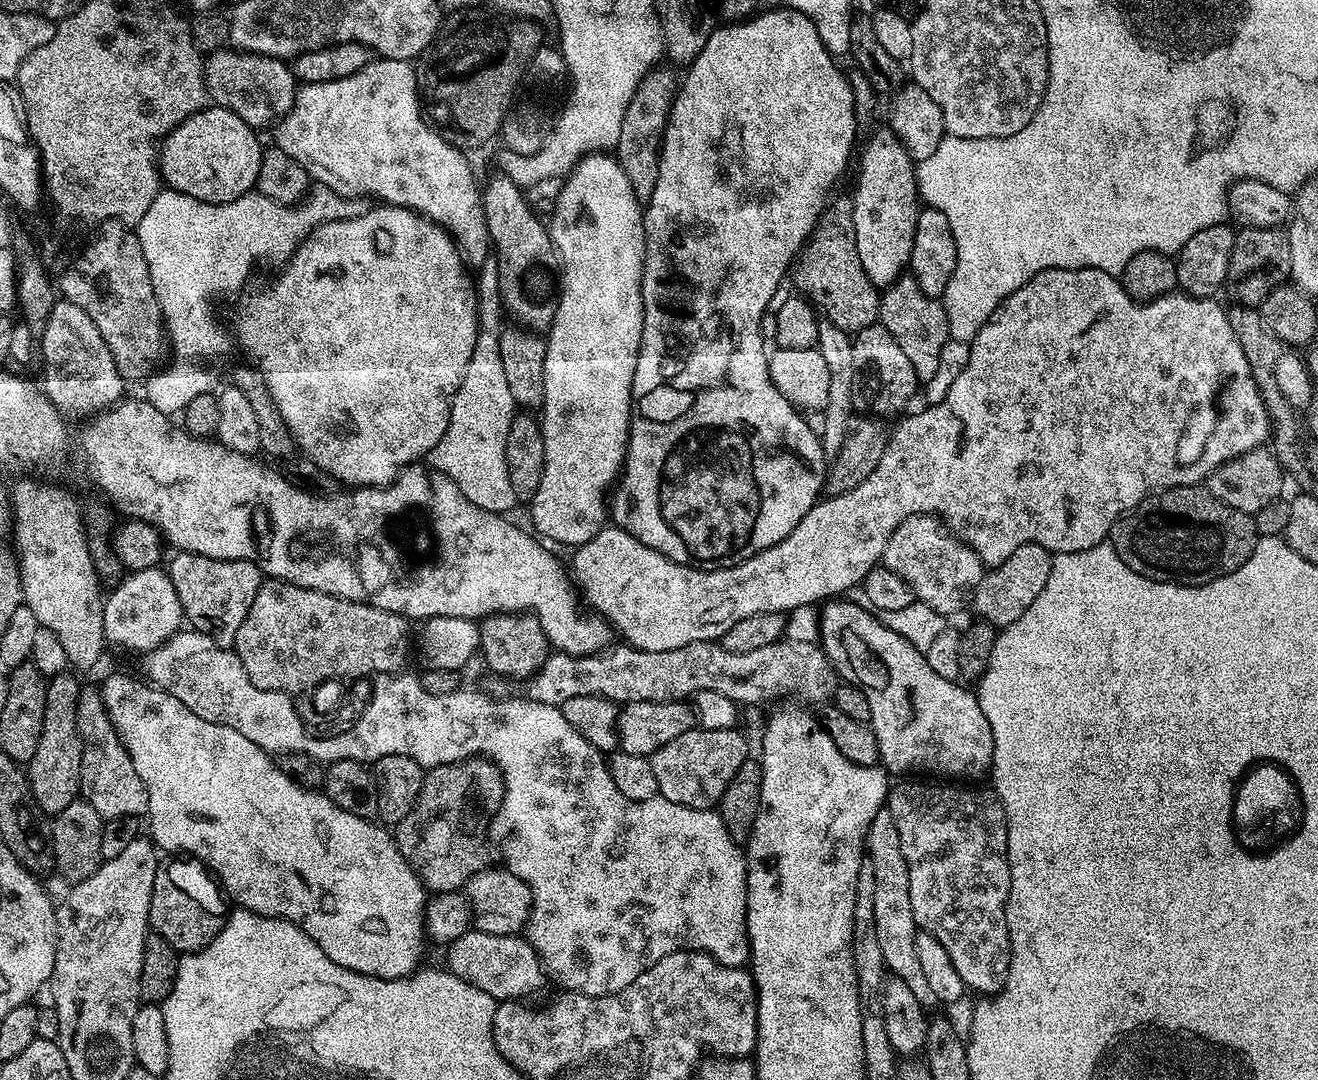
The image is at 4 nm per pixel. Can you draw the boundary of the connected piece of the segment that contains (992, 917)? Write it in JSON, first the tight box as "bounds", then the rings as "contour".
{"bounds":[886,778,1010,994],"contour":[[[908,778],[905,784],[891,785],[886,801],[886,807],[890,814],[894,814],[894,826],[898,826],[898,838],[902,838],[902,854],[906,858],[906,866],[910,874],[910,906],[914,906],[914,918],[917,925],[923,931],[929,932],[942,946],[946,946],[946,954],[950,954],[950,962],[954,962],[954,970],[962,978],[965,989],[980,994],[995,994],[1004,986],[1004,980],[1008,977],[1010,966],[1010,930],[1006,926],[1006,902],[1010,890],[1010,866],[1008,865],[1008,827],[1004,817],[1004,807],[995,791],[987,787],[968,786],[972,788],[959,788],[956,782],[929,782],[924,778]]]}

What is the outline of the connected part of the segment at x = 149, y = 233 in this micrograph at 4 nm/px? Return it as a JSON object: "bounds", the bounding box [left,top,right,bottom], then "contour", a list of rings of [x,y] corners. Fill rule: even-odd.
{"bounds":[135,184,362,392],"contour":[[[325,184],[309,187],[306,195],[299,202],[289,206],[279,204],[266,198],[258,191],[247,192],[242,198],[234,198],[234,202],[211,204],[198,198],[190,198],[190,194],[162,190],[150,202],[150,210],[142,214],[139,224],[135,225],[136,237],[142,242],[142,255],[146,258],[146,270],[150,270],[150,286],[154,286],[154,298],[158,298],[160,315],[164,317],[164,327],[170,348],[176,351],[180,360],[185,360],[184,372],[180,368],[168,368],[164,372],[164,380],[172,384],[176,392],[184,388],[184,376],[188,380],[200,380],[204,372],[196,368],[199,360],[212,360],[215,356],[224,356],[234,348],[234,336],[216,321],[216,308],[212,303],[236,292],[248,280],[256,260],[265,260],[268,264],[283,265],[300,242],[312,231],[326,222],[349,220],[359,216],[362,211],[361,201],[356,198],[334,194]]]}

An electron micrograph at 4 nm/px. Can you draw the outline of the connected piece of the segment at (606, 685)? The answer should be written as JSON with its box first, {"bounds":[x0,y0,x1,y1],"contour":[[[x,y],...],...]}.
{"bounds":[526,638,838,706],"contour":[[[781,638],[773,644],[761,646],[758,650],[750,650],[748,653],[734,653],[726,650],[720,642],[714,640],[690,642],[686,646],[678,646],[676,650],[661,652],[629,648],[623,642],[588,655],[571,656],[565,652],[553,651],[545,658],[544,665],[532,676],[527,677],[526,684],[528,684],[527,699],[557,706],[564,704],[566,698],[579,696],[601,696],[607,700],[615,700],[617,705],[623,706],[630,702],[686,698],[702,690],[718,690],[718,694],[726,694],[726,698],[736,701],[740,706],[760,704],[771,696],[782,695],[783,692],[793,692],[794,695],[801,696],[801,698],[796,697],[801,701],[809,700],[809,702],[804,701],[809,705],[820,703],[823,705],[835,697],[838,677],[836,668],[829,662],[828,656],[819,643],[807,644]]]}

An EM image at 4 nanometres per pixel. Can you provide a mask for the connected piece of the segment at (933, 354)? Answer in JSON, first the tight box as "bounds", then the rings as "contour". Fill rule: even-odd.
{"bounds":[879,274,950,381],"contour":[[[905,274],[896,279],[889,288],[883,289],[879,323],[890,330],[890,334],[894,334],[894,342],[898,342],[898,346],[902,346],[902,351],[906,353],[906,358],[910,358],[910,366],[914,366],[917,381],[934,378],[942,346],[946,346],[950,339],[943,303],[937,297],[926,294],[926,290],[918,286],[912,275]]]}

